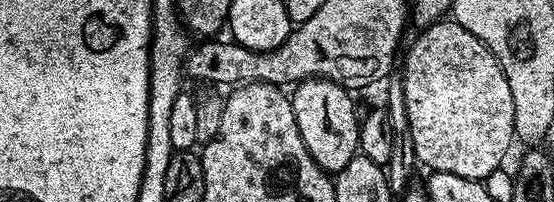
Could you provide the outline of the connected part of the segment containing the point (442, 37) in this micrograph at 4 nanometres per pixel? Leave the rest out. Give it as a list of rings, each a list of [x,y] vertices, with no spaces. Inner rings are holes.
[[[442,18],[417,34],[405,56],[405,69],[399,72],[416,163],[429,172],[459,174],[459,178],[483,182],[506,163],[505,155],[515,144],[515,102],[511,102],[511,86],[507,86],[495,54],[453,19]]]

